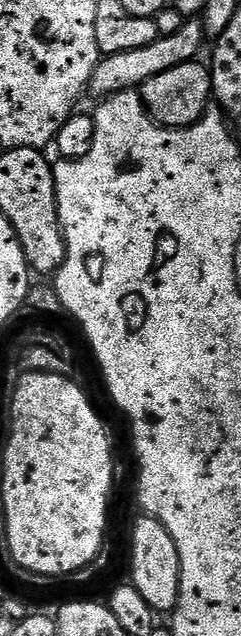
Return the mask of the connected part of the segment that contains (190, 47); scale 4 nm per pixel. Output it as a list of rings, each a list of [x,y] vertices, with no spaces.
[[[187,20],[179,32],[171,32],[171,36],[161,36],[155,44],[147,44],[147,48],[135,48],[135,52],[119,52],[102,57],[87,87],[88,93],[94,94],[97,100],[104,100],[118,90],[137,90],[151,76],[159,76],[159,72],[167,72],[170,68],[179,68],[179,64],[187,64],[198,57],[201,45],[207,41],[205,27],[200,21]]]

